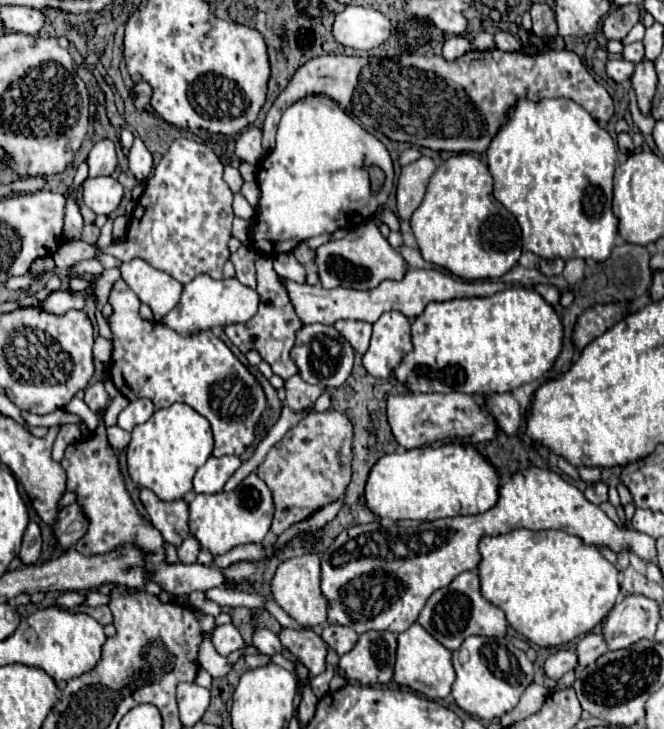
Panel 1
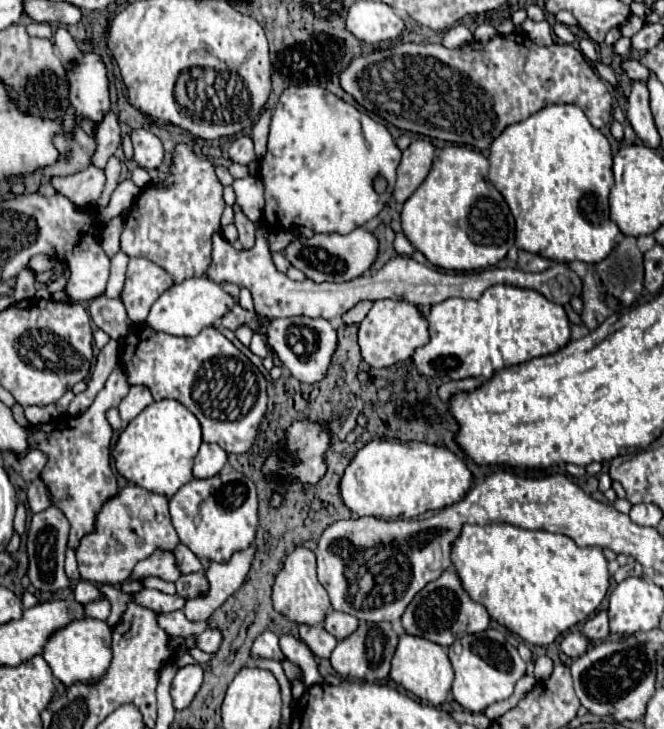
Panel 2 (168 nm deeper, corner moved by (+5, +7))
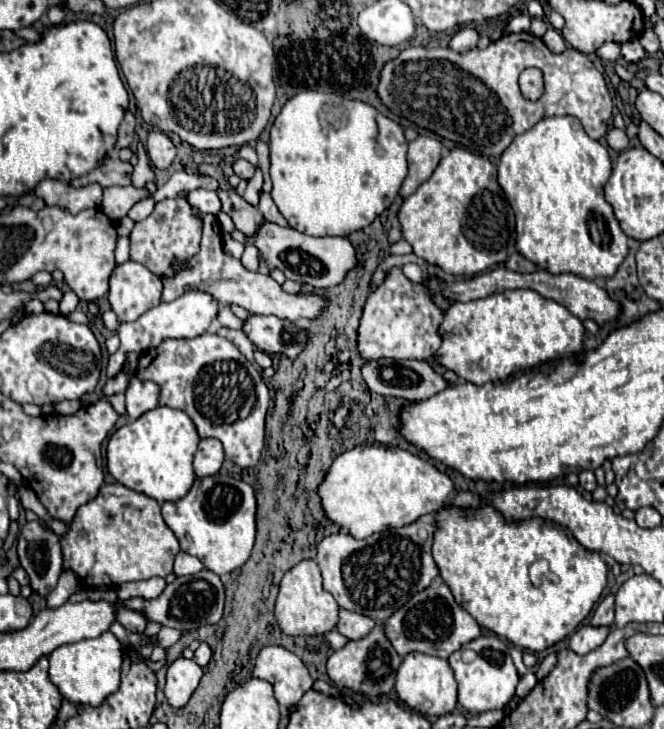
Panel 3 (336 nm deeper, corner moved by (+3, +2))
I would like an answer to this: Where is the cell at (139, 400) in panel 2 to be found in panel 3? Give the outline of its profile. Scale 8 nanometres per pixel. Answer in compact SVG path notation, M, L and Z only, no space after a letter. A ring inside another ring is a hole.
M132 377L126 389L128 419L134 421L146 411L158 407L158 395L160 395L160 387L154 381L140 381L138 377Z

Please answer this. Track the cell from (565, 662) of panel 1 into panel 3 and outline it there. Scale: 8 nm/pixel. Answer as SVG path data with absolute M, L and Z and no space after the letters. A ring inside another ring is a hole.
M582 625L582 627L568 639L568 647L570 647L572 651L576 651L578 655L586 655L586 653L592 651L594 647L602 645L608 633L610 633L610 627Z

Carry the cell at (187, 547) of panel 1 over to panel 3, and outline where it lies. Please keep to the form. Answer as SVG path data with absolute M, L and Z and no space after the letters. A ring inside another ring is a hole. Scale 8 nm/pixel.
M180 551L178 555L176 555L176 561L174 561L174 573L180 577L180 575L194 575L194 573L198 573L198 571L202 571L204 569L204 565L202 565L202 561L198 559L198 557L192 557L192 555L188 555L188 553L184 553L184 551Z

